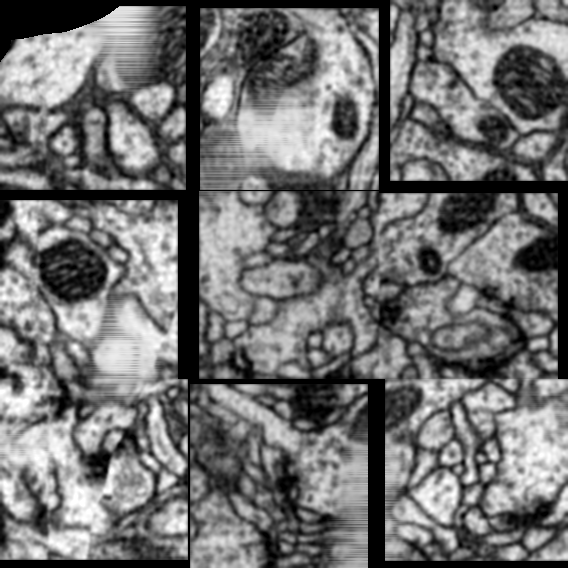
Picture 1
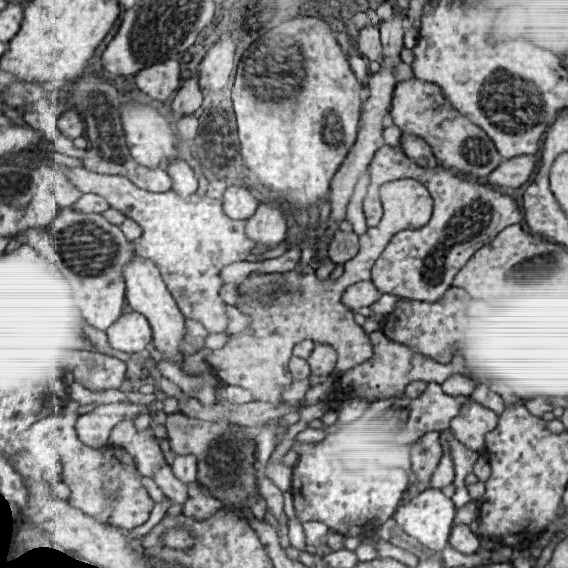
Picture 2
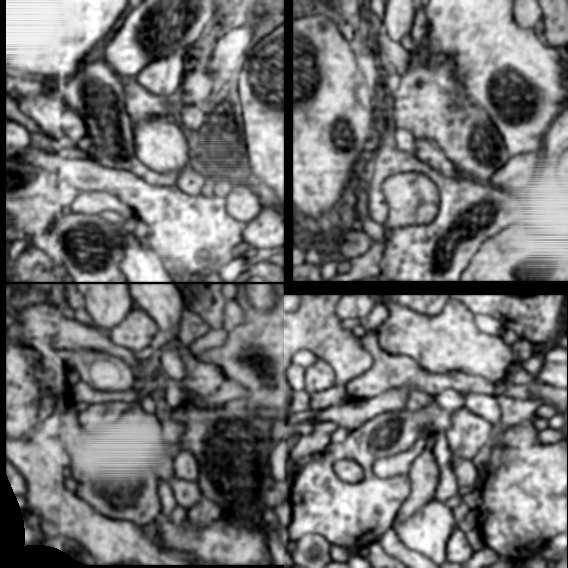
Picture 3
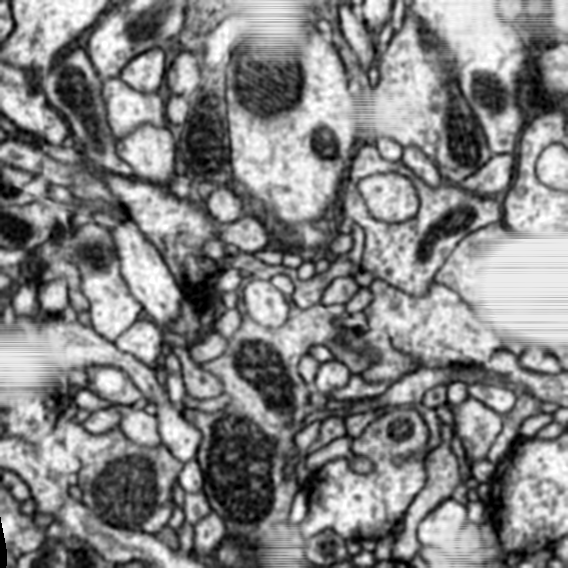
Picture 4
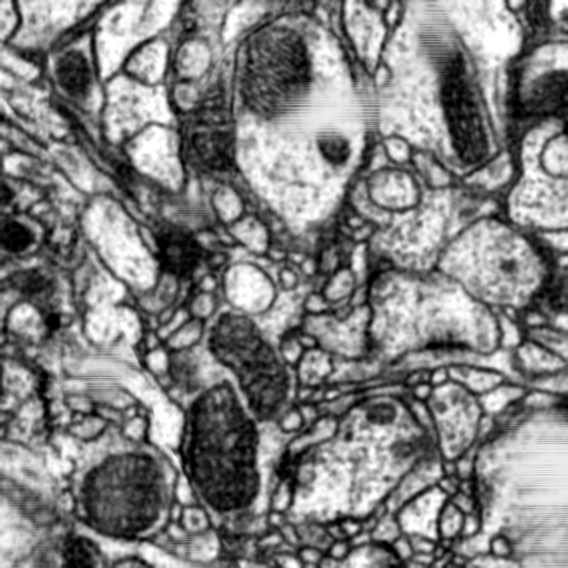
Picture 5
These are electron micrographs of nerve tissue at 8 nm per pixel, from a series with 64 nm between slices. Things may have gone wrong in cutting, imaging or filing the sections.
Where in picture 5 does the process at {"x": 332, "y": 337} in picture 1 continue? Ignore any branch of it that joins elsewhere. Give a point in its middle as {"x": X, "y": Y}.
{"x": 315, "y": 365}

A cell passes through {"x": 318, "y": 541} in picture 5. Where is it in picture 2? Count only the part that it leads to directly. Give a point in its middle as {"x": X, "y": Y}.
{"x": 315, "y": 531}

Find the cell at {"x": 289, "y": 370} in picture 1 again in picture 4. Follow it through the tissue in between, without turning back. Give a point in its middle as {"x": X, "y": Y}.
{"x": 318, "y": 400}

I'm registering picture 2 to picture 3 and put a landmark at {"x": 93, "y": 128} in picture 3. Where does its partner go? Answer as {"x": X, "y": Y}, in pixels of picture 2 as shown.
{"x": 88, "y": 130}

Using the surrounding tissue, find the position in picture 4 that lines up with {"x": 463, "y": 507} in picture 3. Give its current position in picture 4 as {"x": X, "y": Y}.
{"x": 476, "y": 501}

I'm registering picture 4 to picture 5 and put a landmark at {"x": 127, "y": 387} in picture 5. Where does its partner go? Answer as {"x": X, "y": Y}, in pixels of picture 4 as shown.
{"x": 132, "y": 381}

